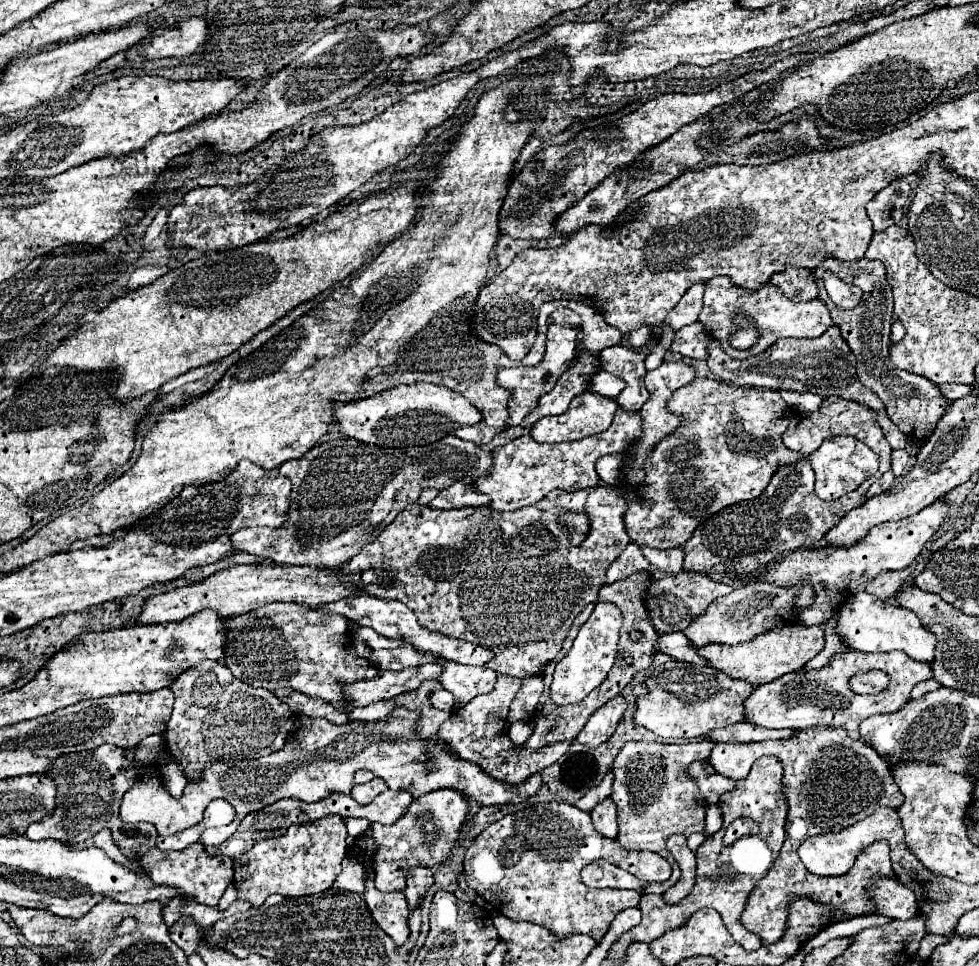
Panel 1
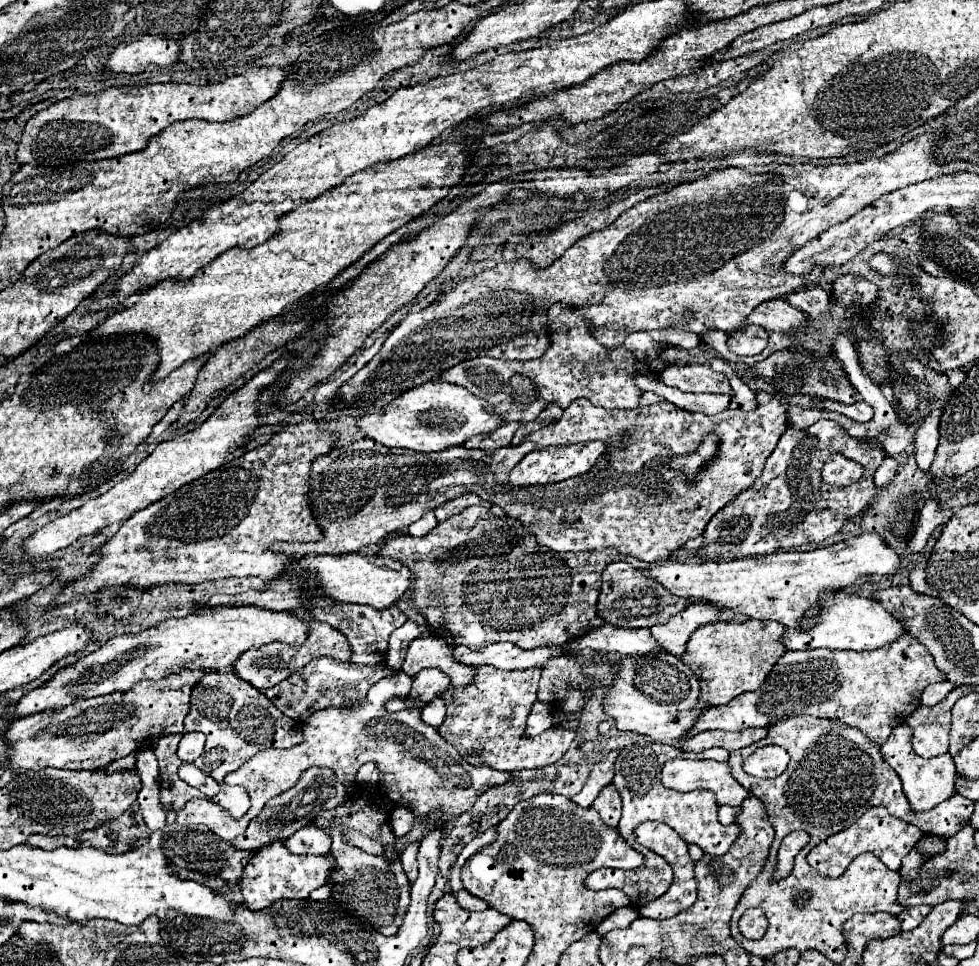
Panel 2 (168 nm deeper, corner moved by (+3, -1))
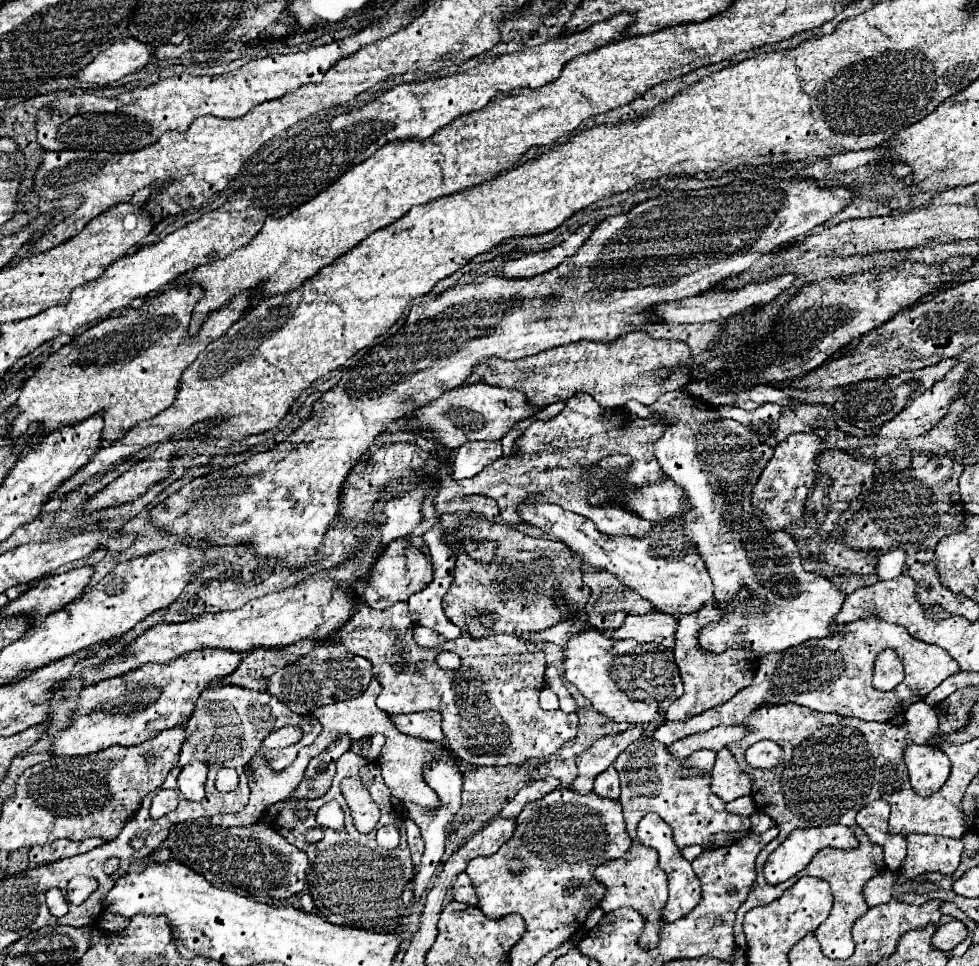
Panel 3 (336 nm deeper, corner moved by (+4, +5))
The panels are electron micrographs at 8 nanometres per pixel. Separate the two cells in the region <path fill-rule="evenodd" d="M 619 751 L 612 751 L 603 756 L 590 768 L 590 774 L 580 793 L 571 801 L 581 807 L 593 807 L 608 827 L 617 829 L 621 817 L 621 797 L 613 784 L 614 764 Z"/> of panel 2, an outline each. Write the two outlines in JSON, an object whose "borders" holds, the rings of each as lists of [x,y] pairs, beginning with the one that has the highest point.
{"borders":[[[[612,751],[607,755],[603,756],[599,762],[593,764],[590,768],[590,774],[584,787],[582,787],[580,793],[577,793],[572,797],[571,801],[581,805],[581,807],[591,807],[604,787],[613,784],[614,778],[614,764],[617,759],[619,751]]],[[[614,784],[607,785],[600,791],[591,805],[597,811],[602,822],[617,829],[621,817],[621,797]]]]}

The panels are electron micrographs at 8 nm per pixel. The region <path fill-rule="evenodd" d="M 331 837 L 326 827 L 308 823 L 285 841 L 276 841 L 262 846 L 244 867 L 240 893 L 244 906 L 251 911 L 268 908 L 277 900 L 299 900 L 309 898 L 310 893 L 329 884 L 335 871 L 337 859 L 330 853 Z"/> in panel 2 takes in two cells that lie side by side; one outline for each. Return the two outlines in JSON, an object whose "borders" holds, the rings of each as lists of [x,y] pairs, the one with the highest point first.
{"borders":[[[[314,822],[308,823],[306,827],[302,827],[283,842],[288,851],[296,854],[320,855],[331,851],[331,837],[328,829]]],[[[282,841],[262,846],[244,867],[239,881],[244,906],[248,910],[257,911],[268,908],[277,900],[307,899],[312,891],[329,884],[336,862],[337,859],[330,852],[320,855],[292,853]]]]}

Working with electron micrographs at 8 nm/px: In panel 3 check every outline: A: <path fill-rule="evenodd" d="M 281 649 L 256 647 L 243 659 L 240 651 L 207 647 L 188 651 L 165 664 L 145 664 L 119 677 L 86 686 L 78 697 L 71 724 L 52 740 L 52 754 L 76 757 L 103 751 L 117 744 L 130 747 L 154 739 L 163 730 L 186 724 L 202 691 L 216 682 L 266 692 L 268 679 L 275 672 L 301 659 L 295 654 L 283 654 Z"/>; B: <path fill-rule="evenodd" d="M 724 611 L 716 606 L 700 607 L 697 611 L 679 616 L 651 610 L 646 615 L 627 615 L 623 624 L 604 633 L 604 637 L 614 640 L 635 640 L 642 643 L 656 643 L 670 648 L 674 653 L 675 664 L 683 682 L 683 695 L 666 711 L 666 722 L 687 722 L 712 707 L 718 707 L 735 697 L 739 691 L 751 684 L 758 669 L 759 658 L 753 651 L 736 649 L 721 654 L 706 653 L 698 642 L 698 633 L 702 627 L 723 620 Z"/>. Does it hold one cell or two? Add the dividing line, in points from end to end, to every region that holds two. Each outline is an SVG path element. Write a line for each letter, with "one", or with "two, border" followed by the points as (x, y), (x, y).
A: two, border (243, 659), (233, 671), (219, 681)
B: two, border (677, 616), (676, 630), (673, 635), (673, 645), (671, 648)

